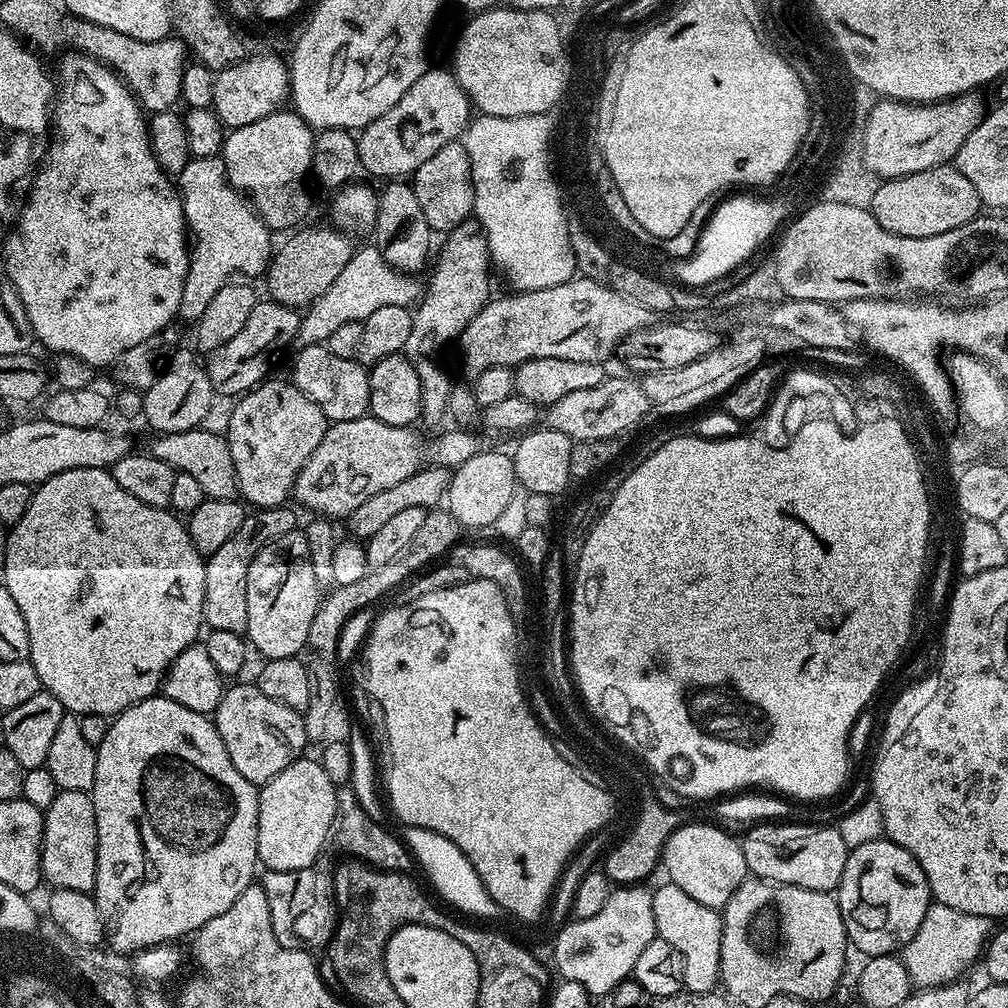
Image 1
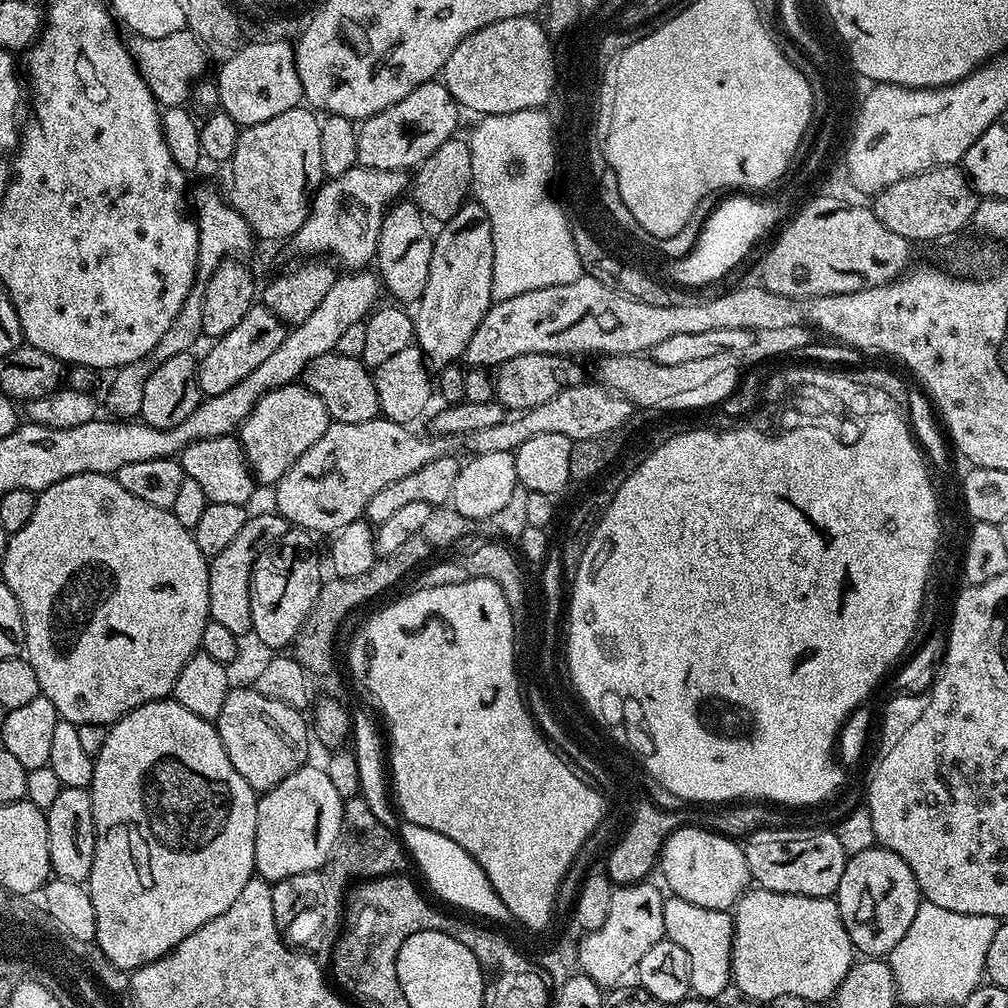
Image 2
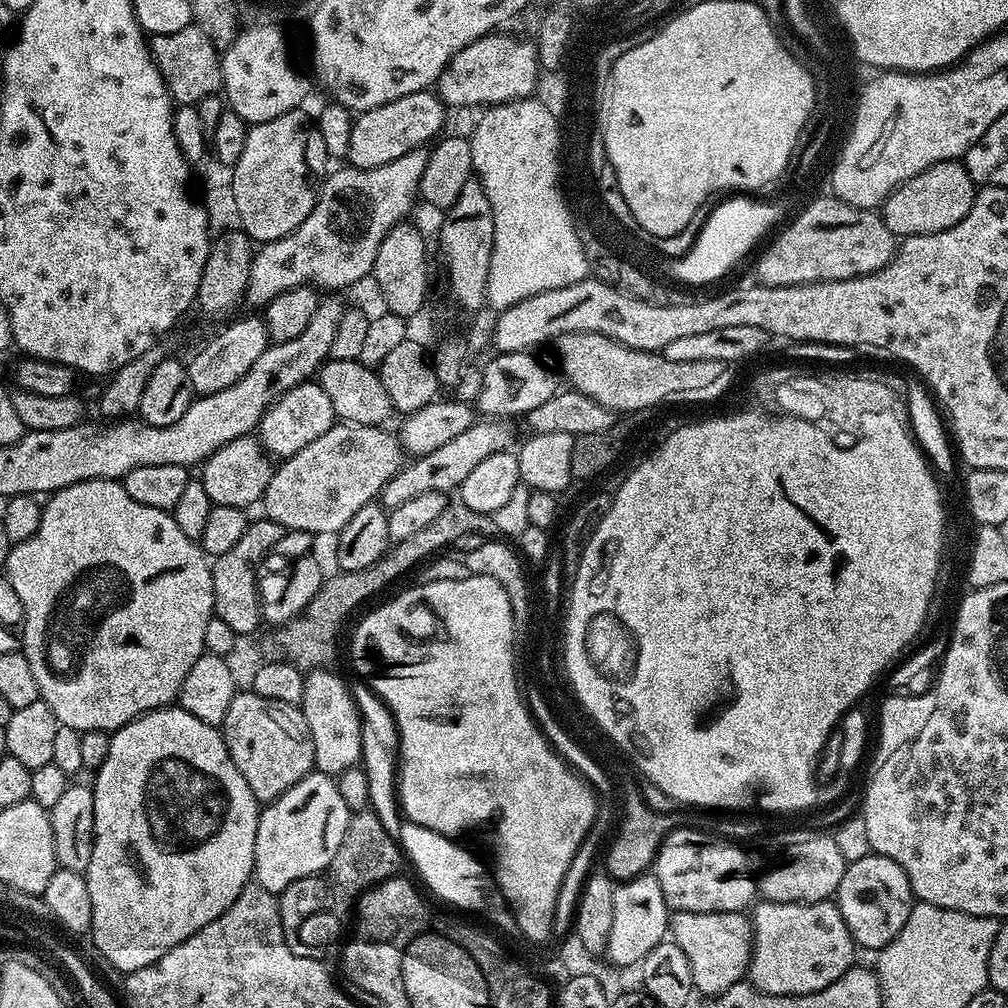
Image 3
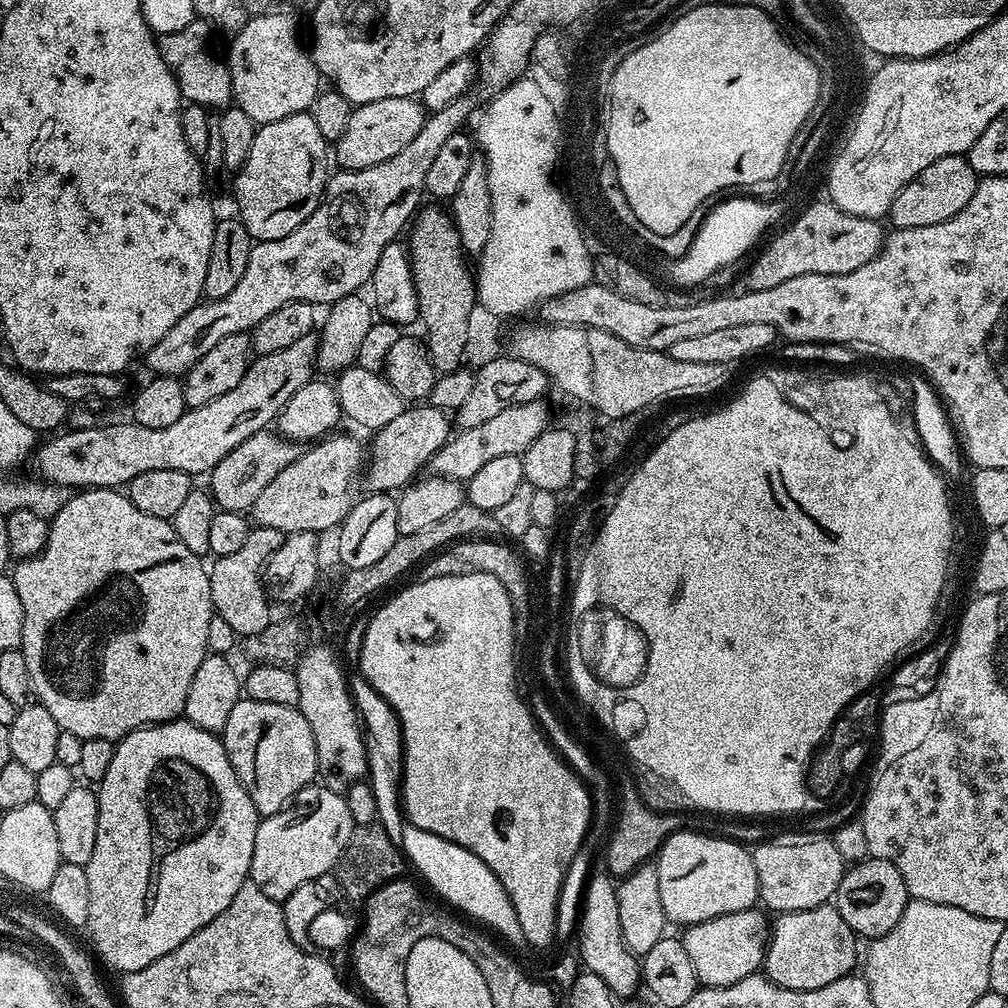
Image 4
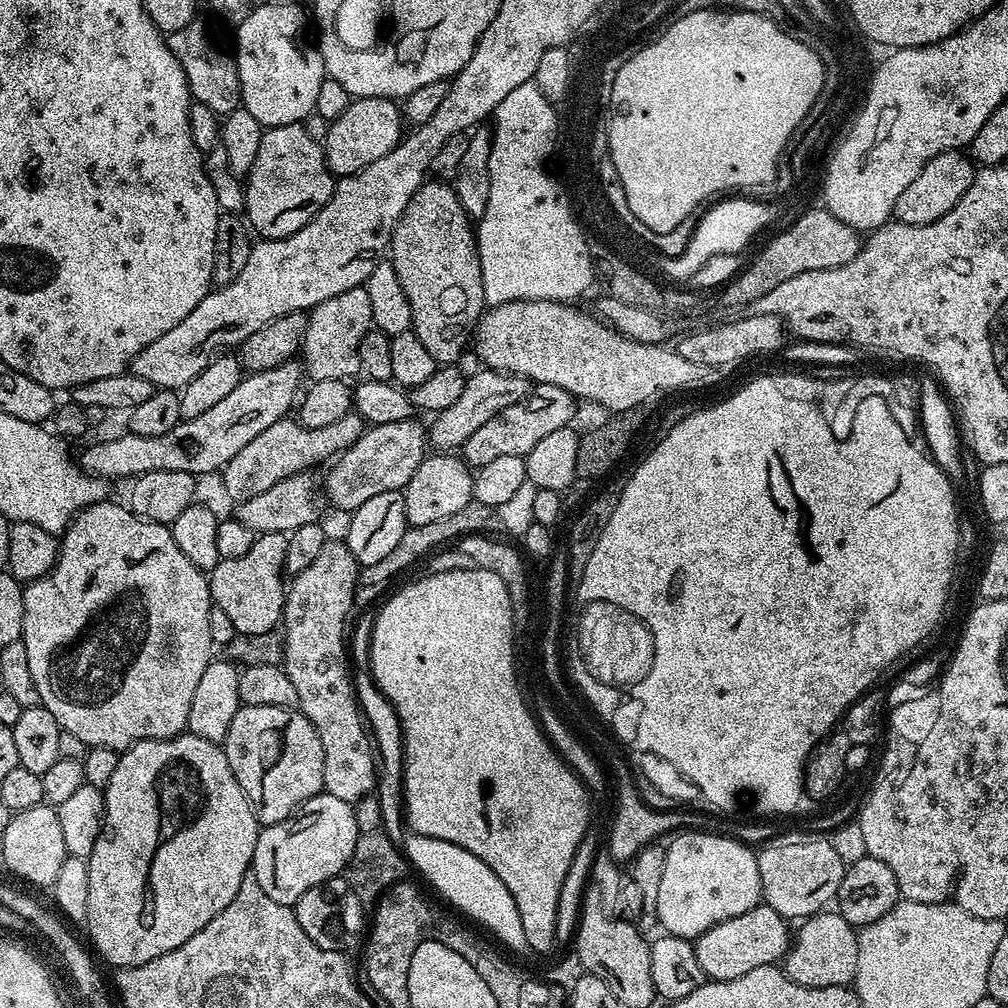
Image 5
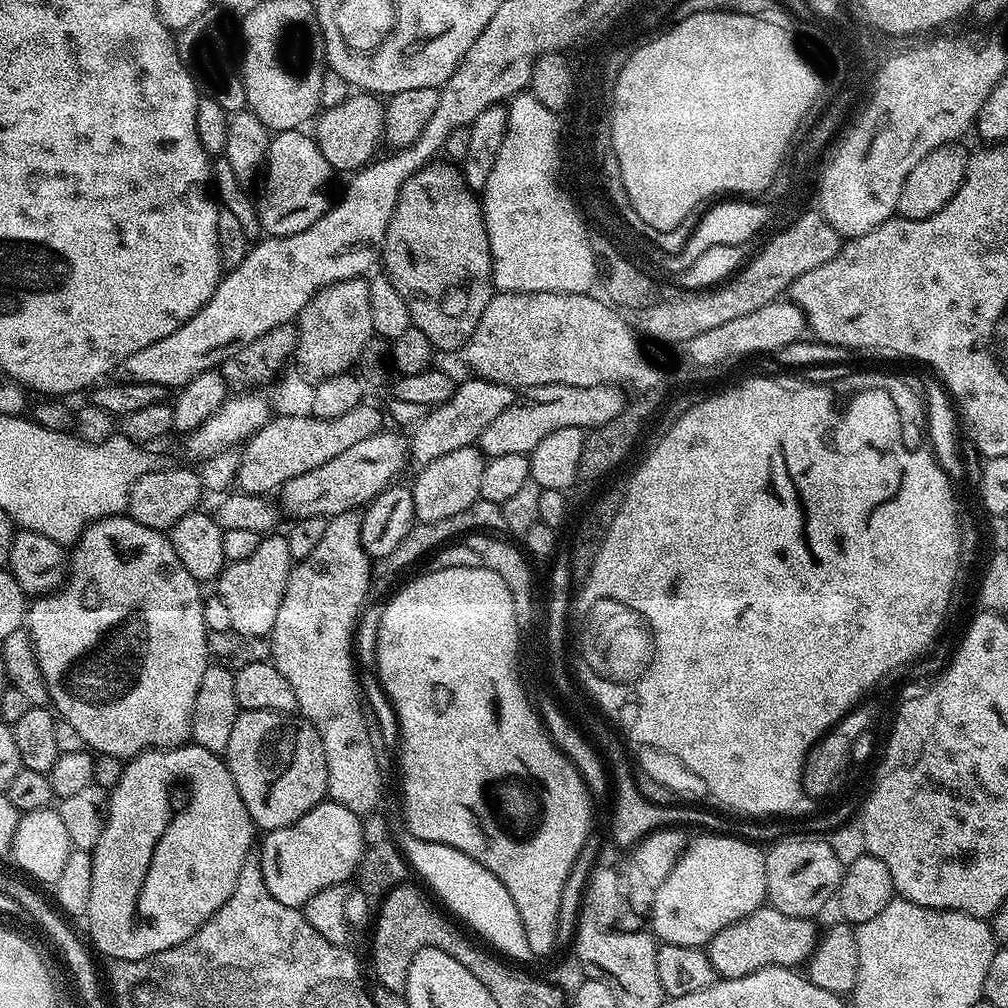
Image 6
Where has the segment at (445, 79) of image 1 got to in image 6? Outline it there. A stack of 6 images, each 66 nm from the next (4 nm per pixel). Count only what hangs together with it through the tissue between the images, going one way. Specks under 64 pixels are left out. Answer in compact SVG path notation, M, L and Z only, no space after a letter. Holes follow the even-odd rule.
M357 91L348 96L346 102L333 108L325 108L319 113L315 121L317 124L314 139L318 150L322 150L322 158L330 162L333 173L355 174L364 165L372 163L374 157L381 151L380 144L385 143L384 109L385 105L379 95Z

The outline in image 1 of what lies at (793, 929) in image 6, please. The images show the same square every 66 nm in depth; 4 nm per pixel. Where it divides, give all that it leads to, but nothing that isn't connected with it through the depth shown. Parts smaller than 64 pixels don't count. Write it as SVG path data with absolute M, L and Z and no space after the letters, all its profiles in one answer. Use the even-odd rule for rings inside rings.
M664 882L660 889L652 892L654 902L654 926L659 939L670 942L678 954L682 954L684 967L684 987L689 992L711 992L720 984L720 955L722 954L722 922L723 915L710 906L702 906L702 902L694 902L686 890L678 890L671 882Z

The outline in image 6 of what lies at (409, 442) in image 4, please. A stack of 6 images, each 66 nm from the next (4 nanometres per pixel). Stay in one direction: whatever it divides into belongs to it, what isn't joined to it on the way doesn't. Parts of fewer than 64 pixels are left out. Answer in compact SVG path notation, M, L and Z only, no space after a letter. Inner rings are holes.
M381 430L370 438L362 438L355 446L350 446L338 458L330 458L330 462L318 466L318 470L310 470L306 474L298 474L298 478L290 478L278 490L278 504L292 515L323 516L331 518L343 512L354 512L371 504L379 492L393 483L392 480L409 463L408 440L396 432Z

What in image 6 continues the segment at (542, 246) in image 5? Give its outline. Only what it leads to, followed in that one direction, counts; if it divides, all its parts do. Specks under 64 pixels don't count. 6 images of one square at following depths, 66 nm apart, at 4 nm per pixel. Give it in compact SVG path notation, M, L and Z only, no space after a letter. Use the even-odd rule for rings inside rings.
M531 91L516 93L507 101L508 125L506 138L502 141L502 150L498 150L498 159L494 161L494 170L490 170L490 182L486 182L482 193L484 221L490 240L492 255L492 283L500 292L583 292L598 280L598 269L592 264L588 244L585 244L584 232L573 215L572 208L566 203L564 195L557 191L554 176L558 163L555 160L560 142L560 119Z

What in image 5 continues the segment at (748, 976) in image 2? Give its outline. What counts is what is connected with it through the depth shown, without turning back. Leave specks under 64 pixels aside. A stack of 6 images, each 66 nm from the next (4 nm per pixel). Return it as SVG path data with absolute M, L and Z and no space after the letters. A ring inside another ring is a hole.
M821 910L816 915L807 917L801 924L804 925L797 932L795 929L788 953L784 955L782 961L784 973L794 982L811 988L851 985L856 979L856 971L858 970L858 942L856 941L858 932L853 924L836 910Z

